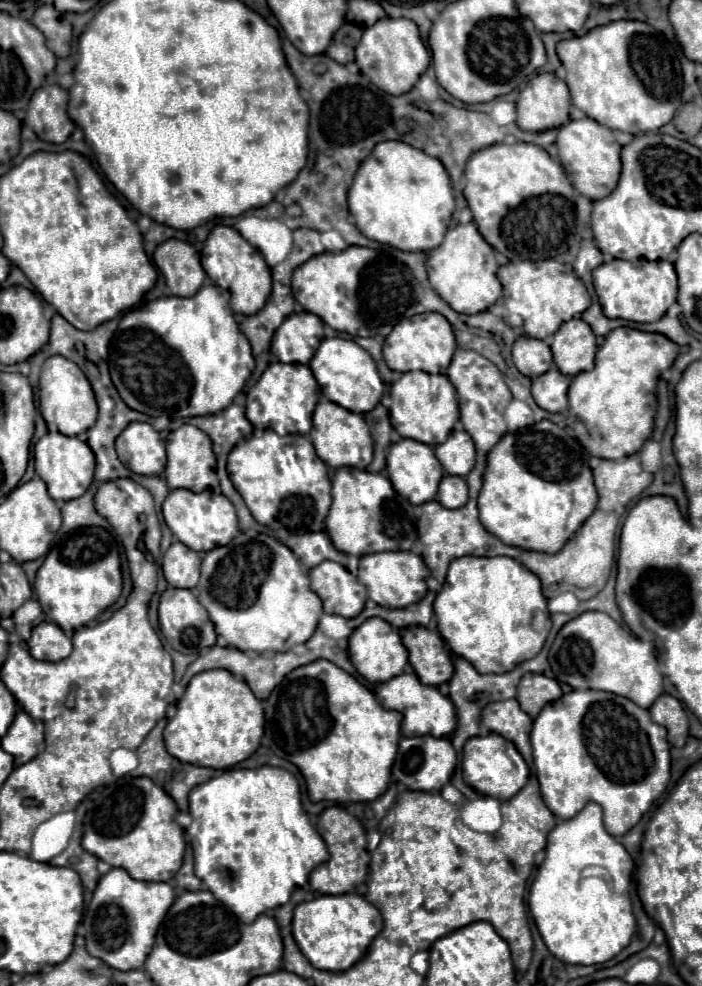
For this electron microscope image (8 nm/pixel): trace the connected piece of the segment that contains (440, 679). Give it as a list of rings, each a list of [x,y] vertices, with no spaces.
[[[409,626],[401,632],[401,638],[409,650],[409,662],[423,684],[439,686],[451,680],[453,664],[439,632],[425,626]]]

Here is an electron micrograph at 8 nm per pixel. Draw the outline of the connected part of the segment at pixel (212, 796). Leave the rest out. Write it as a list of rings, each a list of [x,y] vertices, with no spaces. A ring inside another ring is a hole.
[[[261,766],[261,768],[233,768],[233,770],[225,770],[221,776],[215,776],[199,786],[195,786],[191,792],[189,792],[189,812],[193,816],[193,824],[187,828],[187,836],[191,840],[191,846],[193,846],[193,854],[195,854],[195,874],[199,876],[199,880],[203,880],[203,884],[213,892],[213,896],[217,896],[217,900],[221,900],[233,914],[239,916],[241,922],[253,922],[259,914],[267,912],[267,910],[273,910],[281,904],[285,904],[293,890],[295,888],[301,888],[305,886],[305,882],[309,880],[309,872],[325,862],[329,858],[329,852],[327,852],[327,846],[321,838],[321,834],[311,826],[303,806],[301,806],[301,798],[299,798],[299,784],[295,780],[295,776],[283,768],[273,768],[273,766]]]

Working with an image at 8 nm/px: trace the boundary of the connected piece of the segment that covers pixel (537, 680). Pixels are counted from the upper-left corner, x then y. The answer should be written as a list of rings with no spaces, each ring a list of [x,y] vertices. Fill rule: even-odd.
[[[525,674],[517,686],[517,700],[521,708],[533,718],[545,704],[561,698],[561,694],[563,692],[557,680],[547,678],[543,674]]]

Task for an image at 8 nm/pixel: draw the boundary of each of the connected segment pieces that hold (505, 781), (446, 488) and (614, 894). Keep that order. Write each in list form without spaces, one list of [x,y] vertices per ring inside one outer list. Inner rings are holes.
[[[487,734],[487,736],[475,736],[465,742],[462,755],[463,778],[471,788],[475,788],[483,796],[491,796],[497,800],[509,800],[515,796],[525,784],[529,776],[529,768],[517,748],[509,744],[503,736]]]
[[[445,476],[439,484],[435,500],[445,508],[461,508],[467,504],[467,482],[461,476]]]
[[[587,802],[587,806],[577,816],[559,822],[547,834],[545,854],[547,856],[539,866],[539,872],[529,890],[529,910],[549,952],[561,962],[583,966],[601,964],[615,958],[625,946],[629,946],[631,936],[635,932],[635,916],[629,900],[629,884],[635,864],[629,852],[605,830],[601,806],[595,802]],[[587,866],[603,866],[609,872],[609,882],[597,876],[581,876],[581,870]]]

